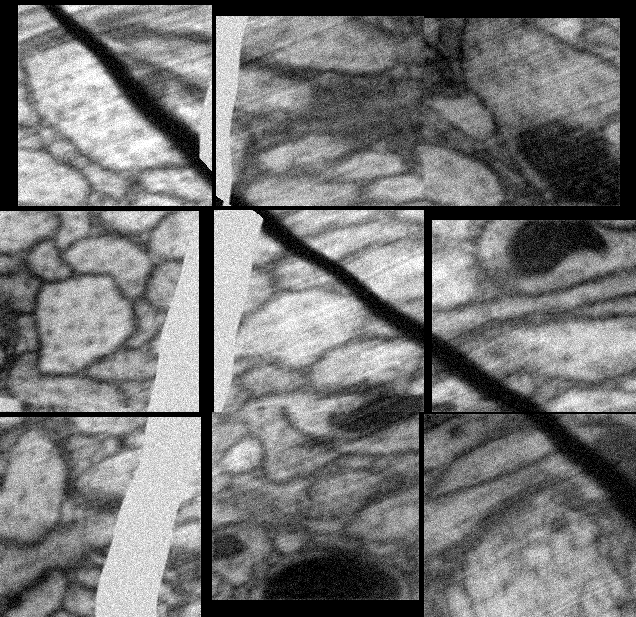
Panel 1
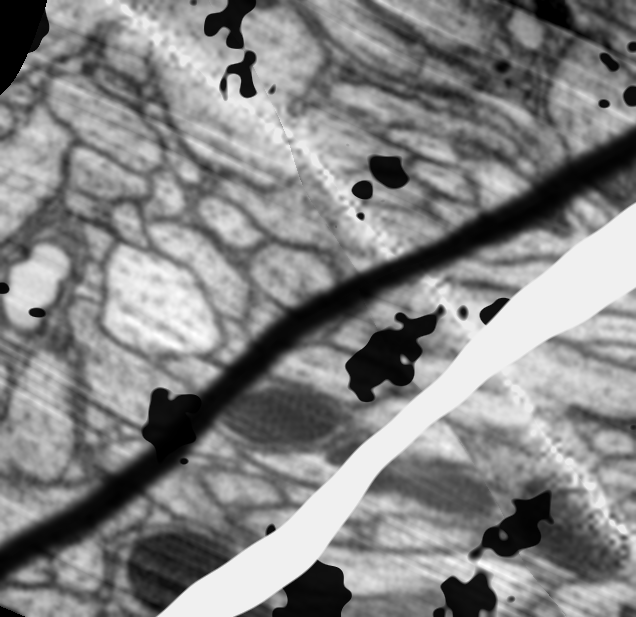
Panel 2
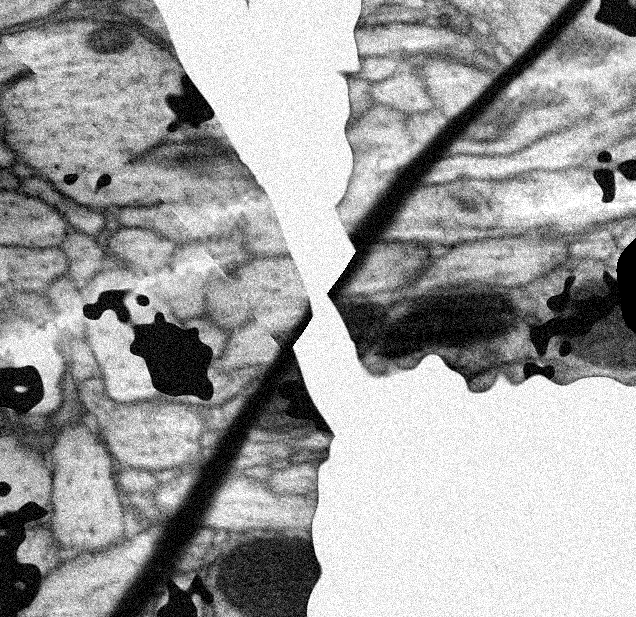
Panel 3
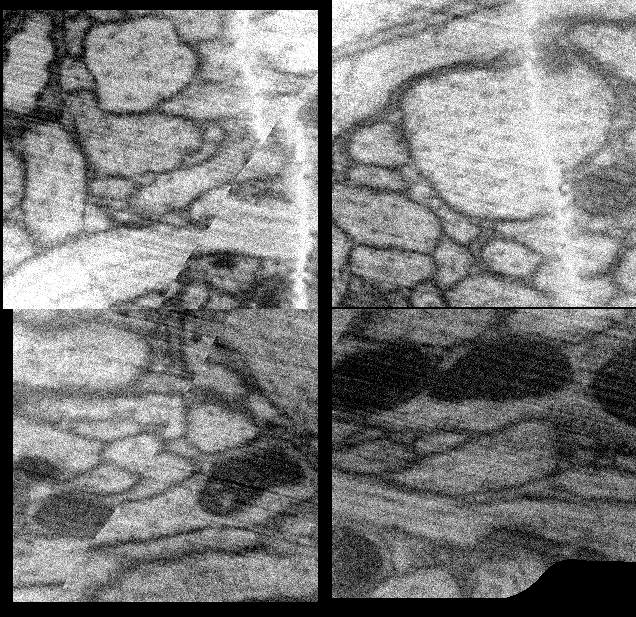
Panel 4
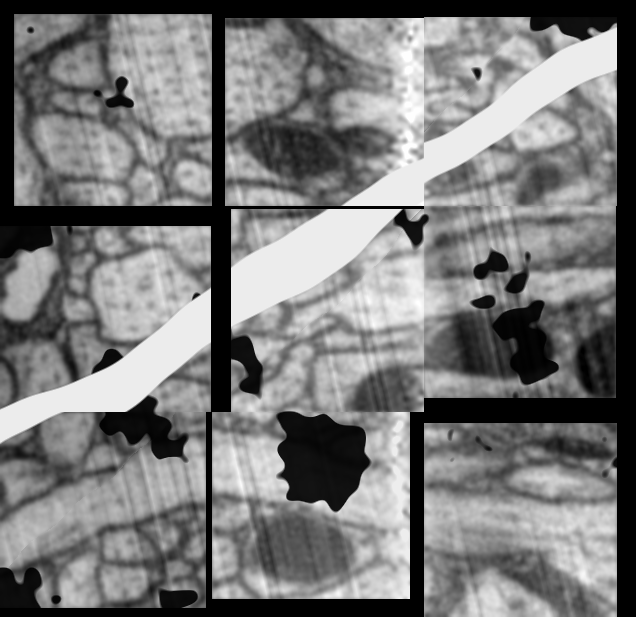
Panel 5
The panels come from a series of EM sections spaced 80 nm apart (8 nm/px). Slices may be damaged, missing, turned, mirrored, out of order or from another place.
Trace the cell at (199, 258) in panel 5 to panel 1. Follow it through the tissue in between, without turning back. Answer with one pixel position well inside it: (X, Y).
(132, 269)

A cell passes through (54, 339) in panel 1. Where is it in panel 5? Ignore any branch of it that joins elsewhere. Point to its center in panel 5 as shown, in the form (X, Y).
(137, 295)

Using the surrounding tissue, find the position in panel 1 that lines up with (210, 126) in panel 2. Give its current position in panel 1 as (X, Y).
(133, 138)

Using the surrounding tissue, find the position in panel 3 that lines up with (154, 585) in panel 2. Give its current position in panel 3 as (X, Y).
(246, 598)

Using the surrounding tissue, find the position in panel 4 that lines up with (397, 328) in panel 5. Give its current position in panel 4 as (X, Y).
(374, 313)

